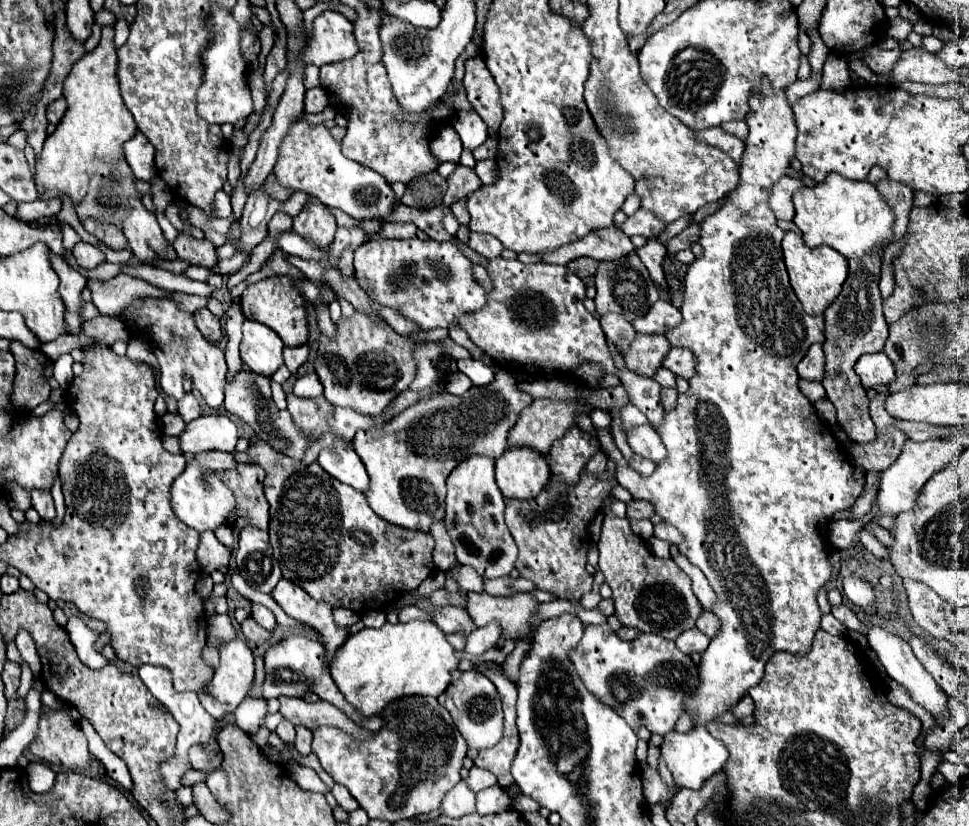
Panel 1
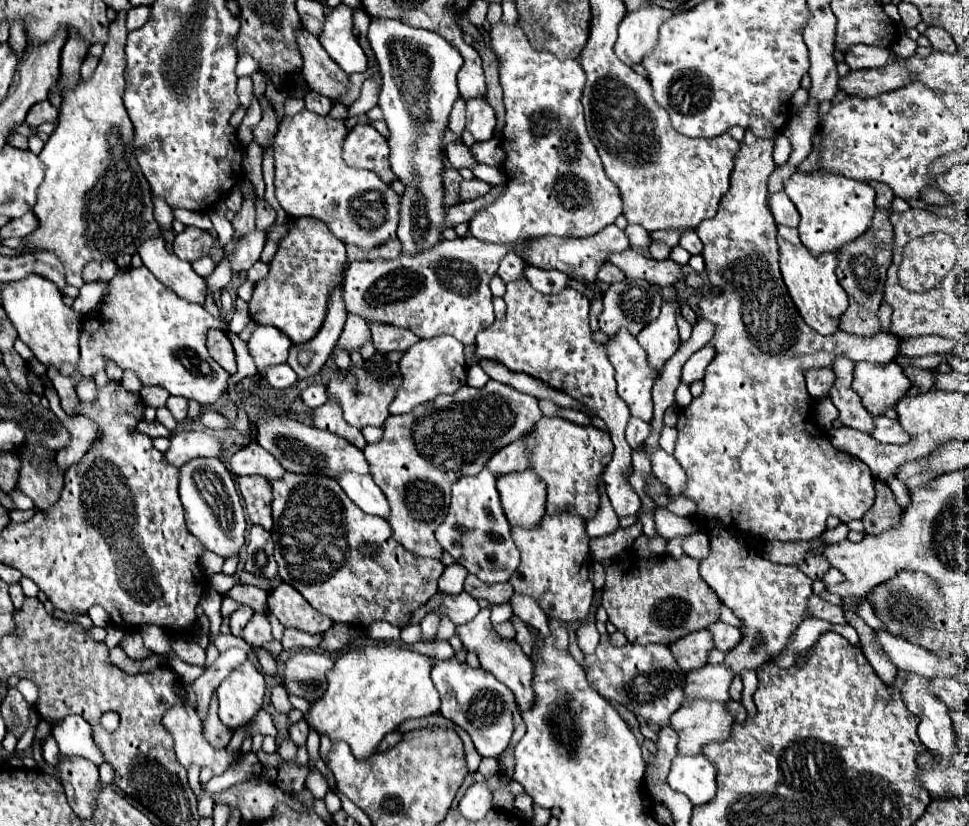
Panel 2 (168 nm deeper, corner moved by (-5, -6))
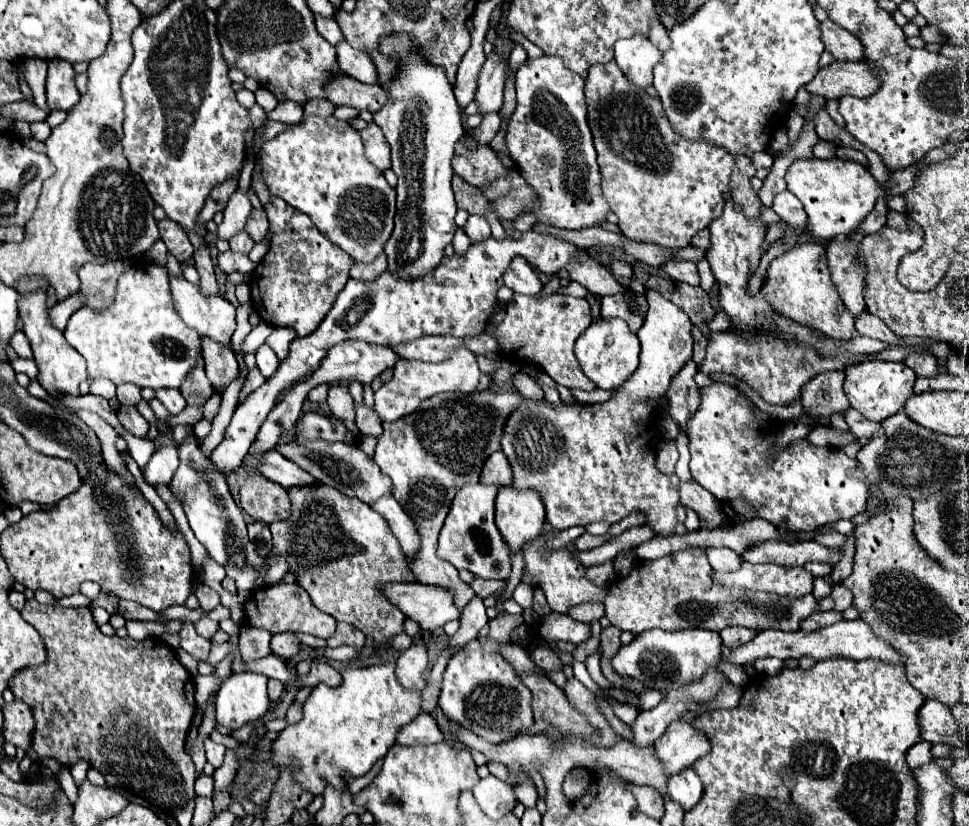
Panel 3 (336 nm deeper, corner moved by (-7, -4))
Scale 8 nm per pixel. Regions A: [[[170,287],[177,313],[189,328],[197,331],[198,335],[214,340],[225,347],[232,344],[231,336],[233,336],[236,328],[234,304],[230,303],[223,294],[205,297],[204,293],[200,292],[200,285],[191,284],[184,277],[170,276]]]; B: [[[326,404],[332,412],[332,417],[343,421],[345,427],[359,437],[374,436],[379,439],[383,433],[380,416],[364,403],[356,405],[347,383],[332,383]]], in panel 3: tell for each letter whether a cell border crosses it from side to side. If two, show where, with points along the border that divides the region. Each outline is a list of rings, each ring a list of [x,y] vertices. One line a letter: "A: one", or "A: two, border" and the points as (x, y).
A: one
B: two, border (356, 405), (353, 423), (359, 435)

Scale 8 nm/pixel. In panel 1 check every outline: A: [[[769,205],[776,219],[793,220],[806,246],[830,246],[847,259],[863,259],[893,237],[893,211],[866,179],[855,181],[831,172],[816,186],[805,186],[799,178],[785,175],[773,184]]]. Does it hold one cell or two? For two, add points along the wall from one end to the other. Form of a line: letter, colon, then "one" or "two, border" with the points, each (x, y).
A: two, border (804, 186), (800, 187), (791, 196), (794, 208), (793, 219)

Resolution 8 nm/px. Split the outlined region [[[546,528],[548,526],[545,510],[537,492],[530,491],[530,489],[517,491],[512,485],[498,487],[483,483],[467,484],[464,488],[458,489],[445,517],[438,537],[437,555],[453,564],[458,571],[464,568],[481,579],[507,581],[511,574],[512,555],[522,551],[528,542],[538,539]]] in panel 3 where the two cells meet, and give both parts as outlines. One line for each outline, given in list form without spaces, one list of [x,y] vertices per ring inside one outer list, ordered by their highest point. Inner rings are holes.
[[[483,483],[467,484],[458,489],[438,537],[437,555],[458,571],[464,568],[481,579],[507,581],[512,555],[494,520],[497,493],[498,486]]]
[[[512,485],[498,487],[494,520],[511,555],[522,551],[525,544],[538,539],[548,528],[537,492],[517,491]]]

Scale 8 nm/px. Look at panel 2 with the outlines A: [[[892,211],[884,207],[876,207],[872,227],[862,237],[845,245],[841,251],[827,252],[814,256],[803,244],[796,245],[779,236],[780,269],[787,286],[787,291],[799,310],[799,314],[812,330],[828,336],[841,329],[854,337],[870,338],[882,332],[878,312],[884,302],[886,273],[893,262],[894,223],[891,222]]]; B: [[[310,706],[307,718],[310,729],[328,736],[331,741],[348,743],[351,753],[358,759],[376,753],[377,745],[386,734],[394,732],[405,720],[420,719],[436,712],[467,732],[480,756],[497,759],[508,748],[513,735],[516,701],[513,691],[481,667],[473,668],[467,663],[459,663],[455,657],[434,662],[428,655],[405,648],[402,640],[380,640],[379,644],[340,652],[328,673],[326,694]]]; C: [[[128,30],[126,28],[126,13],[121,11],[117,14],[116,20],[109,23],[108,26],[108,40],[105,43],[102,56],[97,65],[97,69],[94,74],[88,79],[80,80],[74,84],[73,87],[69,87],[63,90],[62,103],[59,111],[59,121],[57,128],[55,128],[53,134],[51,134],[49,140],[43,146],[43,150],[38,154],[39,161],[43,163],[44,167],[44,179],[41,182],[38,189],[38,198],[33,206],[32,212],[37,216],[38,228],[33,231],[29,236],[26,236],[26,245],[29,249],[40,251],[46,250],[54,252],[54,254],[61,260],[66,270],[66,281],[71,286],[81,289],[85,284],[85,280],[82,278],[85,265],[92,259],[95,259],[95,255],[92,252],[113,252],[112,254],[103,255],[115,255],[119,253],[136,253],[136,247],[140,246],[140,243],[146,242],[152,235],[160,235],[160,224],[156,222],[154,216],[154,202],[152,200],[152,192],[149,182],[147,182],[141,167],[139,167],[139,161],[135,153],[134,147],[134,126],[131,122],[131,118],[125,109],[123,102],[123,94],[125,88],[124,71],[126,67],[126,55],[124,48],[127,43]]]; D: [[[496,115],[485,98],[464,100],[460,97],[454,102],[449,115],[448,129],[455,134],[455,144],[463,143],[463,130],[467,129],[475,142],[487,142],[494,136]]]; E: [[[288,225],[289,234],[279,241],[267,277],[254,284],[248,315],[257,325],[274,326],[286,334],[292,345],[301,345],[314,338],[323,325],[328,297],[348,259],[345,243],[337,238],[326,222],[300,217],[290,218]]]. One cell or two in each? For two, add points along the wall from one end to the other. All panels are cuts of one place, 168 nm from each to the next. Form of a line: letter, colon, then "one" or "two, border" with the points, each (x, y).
A: two, border (836, 253), (839, 263), (835, 273), (848, 302), (839, 318), (839, 328)
B: two, border (434, 662), (429, 678), (439, 695), (438, 711)
C: one
D: two, border (466, 100), (464, 115), (464, 126), (466, 128)
E: one

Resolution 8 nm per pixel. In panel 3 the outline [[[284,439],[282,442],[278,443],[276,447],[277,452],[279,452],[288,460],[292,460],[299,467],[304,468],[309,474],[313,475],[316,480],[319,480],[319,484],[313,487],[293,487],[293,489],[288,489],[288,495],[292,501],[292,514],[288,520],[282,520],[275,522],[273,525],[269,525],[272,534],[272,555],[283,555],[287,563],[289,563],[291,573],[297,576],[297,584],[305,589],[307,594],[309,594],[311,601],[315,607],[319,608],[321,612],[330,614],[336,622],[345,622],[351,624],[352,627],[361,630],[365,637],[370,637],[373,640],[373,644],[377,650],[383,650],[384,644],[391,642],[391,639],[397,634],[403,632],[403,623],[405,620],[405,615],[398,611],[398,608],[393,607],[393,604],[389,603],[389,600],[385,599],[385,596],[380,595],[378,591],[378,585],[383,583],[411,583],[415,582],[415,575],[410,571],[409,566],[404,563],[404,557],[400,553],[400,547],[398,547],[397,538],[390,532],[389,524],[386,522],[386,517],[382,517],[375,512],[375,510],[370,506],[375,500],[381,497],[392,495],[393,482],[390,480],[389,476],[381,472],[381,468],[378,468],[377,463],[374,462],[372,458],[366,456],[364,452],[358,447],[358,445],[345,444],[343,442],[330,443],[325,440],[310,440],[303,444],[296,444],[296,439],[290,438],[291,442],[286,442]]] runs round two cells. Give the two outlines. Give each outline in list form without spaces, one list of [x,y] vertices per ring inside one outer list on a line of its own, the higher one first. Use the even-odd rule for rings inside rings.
[[[293,437],[290,438],[291,442],[286,442],[286,440],[278,443],[277,452],[304,468],[316,480],[319,480],[320,484],[336,488],[347,496],[357,498],[368,505],[381,497],[392,495],[393,482],[389,476],[381,472],[377,463],[366,456],[358,445],[343,442],[330,443],[320,439],[296,444],[296,439]]]
[[[317,484],[313,487],[293,487],[293,489],[288,489],[288,495],[292,501],[292,514],[288,520],[282,520],[275,522],[273,525],[269,525],[272,534],[272,555],[283,555],[287,563],[289,563],[291,573],[297,576],[297,584],[305,589],[307,594],[309,594],[311,601],[315,607],[319,608],[321,612],[330,614],[336,622],[345,622],[351,624],[352,627],[361,630],[365,637],[370,637],[373,640],[373,644],[377,650],[383,650],[384,644],[391,642],[391,639],[397,634],[403,632],[403,623],[405,620],[405,615],[398,611],[398,608],[393,607],[393,604],[389,603],[389,600],[385,599],[385,596],[380,595],[378,591],[378,585],[383,583],[411,583],[415,582],[415,575],[410,571],[409,566],[404,563],[404,557],[400,553],[400,547],[398,547],[397,538],[390,532],[389,524],[386,522],[386,517],[382,517],[375,512],[375,510],[368,504],[364,504],[361,500],[357,498],[349,497],[340,490],[327,486],[326,484]]]

